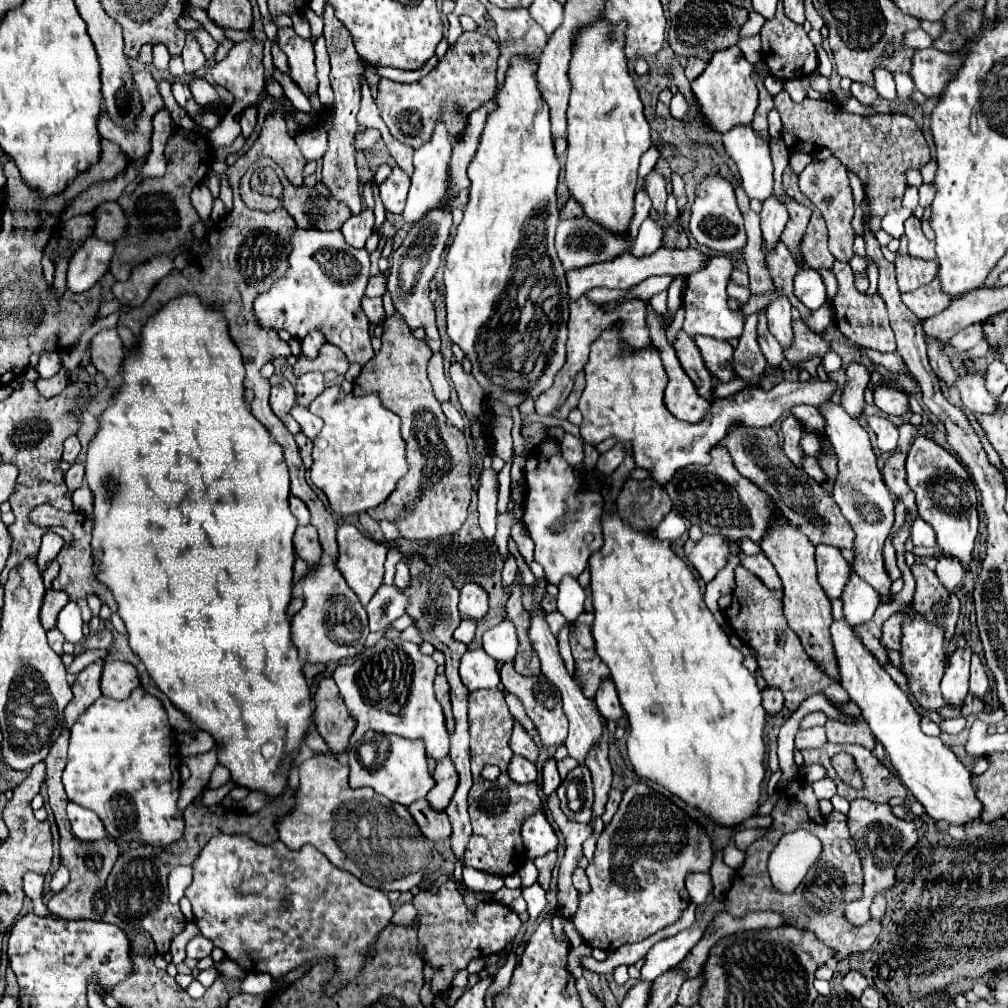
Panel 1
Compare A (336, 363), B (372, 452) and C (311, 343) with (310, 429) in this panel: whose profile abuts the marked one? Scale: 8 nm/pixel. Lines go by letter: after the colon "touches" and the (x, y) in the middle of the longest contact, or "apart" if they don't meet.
A: apart
B: touches (320, 418)
C: apart

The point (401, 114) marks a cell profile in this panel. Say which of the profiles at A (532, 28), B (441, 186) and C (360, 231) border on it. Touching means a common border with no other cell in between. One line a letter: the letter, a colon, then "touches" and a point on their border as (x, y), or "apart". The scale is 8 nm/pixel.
A: touches (497, 63)
B: touches (433, 130)
C: apart

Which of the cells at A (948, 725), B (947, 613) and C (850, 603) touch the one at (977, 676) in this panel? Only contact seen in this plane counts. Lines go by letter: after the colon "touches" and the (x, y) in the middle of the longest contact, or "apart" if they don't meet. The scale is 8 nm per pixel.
A: apart
B: apart
C: apart

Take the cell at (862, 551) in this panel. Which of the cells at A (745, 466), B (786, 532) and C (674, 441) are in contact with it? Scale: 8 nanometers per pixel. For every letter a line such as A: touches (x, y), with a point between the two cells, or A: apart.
A: touches (845, 519)
B: apart
C: touches (825, 402)

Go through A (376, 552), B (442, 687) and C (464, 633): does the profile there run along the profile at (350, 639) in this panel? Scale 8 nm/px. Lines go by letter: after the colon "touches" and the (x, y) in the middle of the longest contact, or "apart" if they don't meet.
A: touches (348, 585)
B: apart
C: apart

